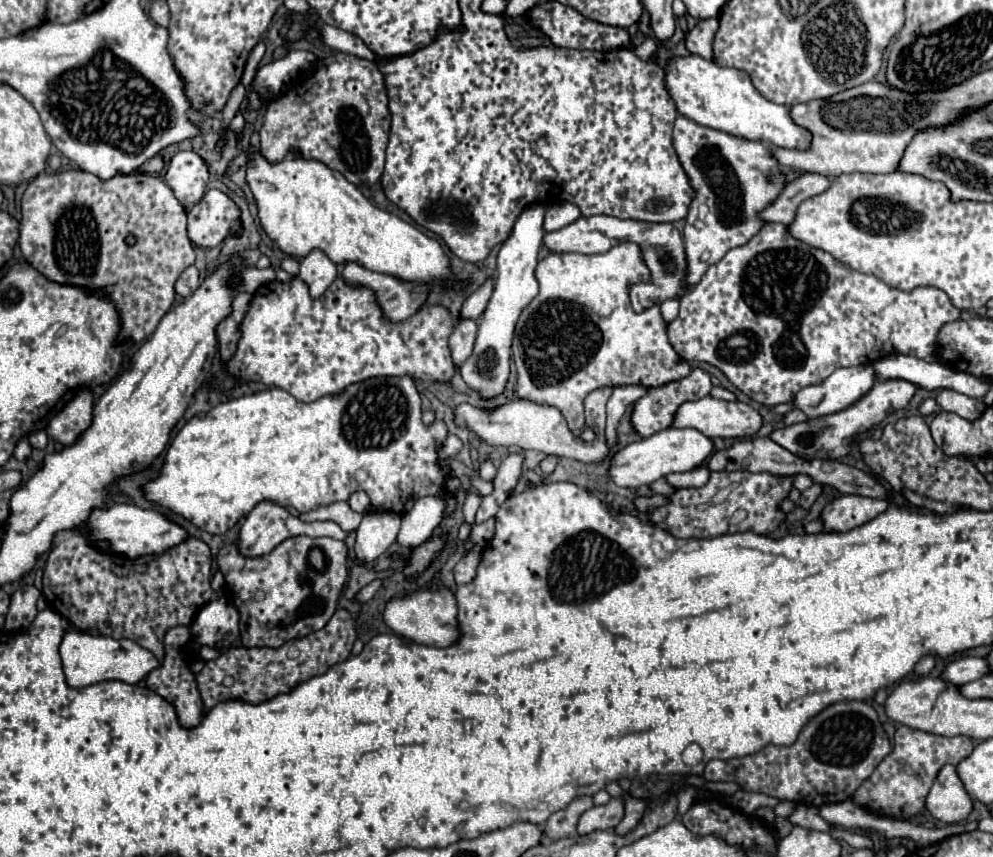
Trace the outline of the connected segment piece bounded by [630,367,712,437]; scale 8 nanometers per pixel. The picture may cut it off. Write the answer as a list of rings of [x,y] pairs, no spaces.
[[[692,369],[692,373],[684,379],[678,379],[678,381],[672,381],[672,383],[666,383],[662,387],[656,387],[656,389],[648,389],[644,397],[640,397],[636,403],[634,403],[634,409],[632,409],[632,415],[630,415],[630,423],[634,427],[634,431],[638,433],[638,437],[650,437],[662,429],[668,429],[672,423],[674,423],[674,411],[678,411],[678,407],[686,401],[698,401],[702,397],[708,397],[710,395],[710,389],[712,389],[712,379],[706,371],[702,369]]]

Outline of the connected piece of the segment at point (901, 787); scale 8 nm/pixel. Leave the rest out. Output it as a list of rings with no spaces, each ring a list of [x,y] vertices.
[[[898,727],[894,735],[892,753],[882,759],[882,763],[874,769],[870,779],[858,787],[854,793],[854,803],[868,809],[874,815],[892,817],[892,819],[912,819],[926,811],[926,795],[938,775],[938,771],[946,765],[958,765],[966,755],[974,751],[974,743],[970,737],[940,737],[924,731],[912,731],[908,727]]]

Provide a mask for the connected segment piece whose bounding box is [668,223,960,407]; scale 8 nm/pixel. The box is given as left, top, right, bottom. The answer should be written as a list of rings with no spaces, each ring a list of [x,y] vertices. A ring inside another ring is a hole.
[[[766,223],[748,243],[730,249],[718,263],[710,265],[708,271],[704,273],[704,277],[700,279],[700,283],[696,287],[692,287],[682,299],[680,299],[680,313],[678,317],[668,325],[668,339],[670,345],[680,353],[680,357],[692,361],[704,361],[710,363],[714,367],[718,367],[742,393],[746,393],[750,399],[766,405],[766,407],[776,407],[780,403],[788,403],[794,399],[794,395],[808,385],[818,385],[822,383],[828,375],[832,375],[838,367],[852,367],[852,365],[868,365],[874,363],[878,359],[884,359],[886,355],[894,355],[894,353],[904,353],[904,355],[914,355],[918,359],[926,359],[928,363],[936,363],[938,359],[934,359],[934,339],[938,335],[938,331],[946,325],[952,323],[954,319],[960,319],[960,311],[950,303],[948,295],[942,289],[936,287],[916,287],[910,293],[890,287],[886,285],[882,279],[868,275],[868,273],[860,273],[850,269],[848,265],[840,263],[838,259],[834,259],[830,253],[814,249],[798,239],[794,239],[792,235],[788,235],[786,225],[782,223]]]

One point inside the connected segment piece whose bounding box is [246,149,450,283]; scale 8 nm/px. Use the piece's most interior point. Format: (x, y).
(302, 204)

